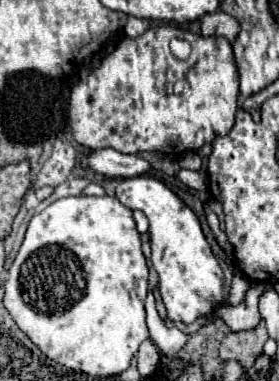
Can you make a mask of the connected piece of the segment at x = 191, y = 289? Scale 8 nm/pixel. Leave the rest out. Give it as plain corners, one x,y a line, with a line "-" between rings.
152,176
120,180
116,198
132,210
142,210
150,222
152,264
160,276
160,294
168,318
190,324
198,316
206,316
218,308
224,300
224,274
202,234
196,214
170,188

